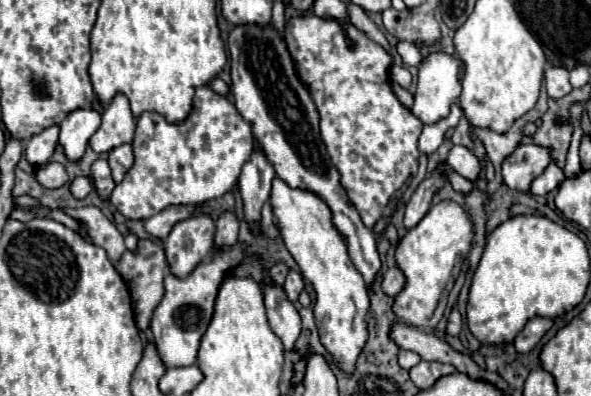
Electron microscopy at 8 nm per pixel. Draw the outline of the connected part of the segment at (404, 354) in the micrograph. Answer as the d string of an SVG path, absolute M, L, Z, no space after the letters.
M405 349L399 351L397 359L399 359L399 365L401 365L403 369L411 369L413 365L417 365L417 363L421 361L421 357L419 357L417 353L413 353L413 351L405 351Z

